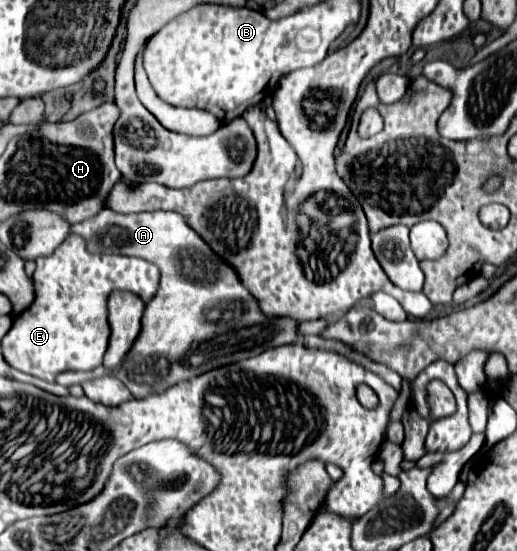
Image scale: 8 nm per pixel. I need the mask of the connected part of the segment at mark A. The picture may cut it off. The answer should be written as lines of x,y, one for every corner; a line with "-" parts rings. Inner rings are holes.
103,209
99,217
91,217
91,221
81,221
79,225
73,225
71,233
87,237
87,241
91,241
91,249
95,249
97,253
133,255
159,265
161,285
159,293
155,295
155,299
151,299
151,305
147,305
147,309
145,303
133,293
113,291
107,303
110,337
103,365
107,369
115,369
117,365
119,367
115,371
93,369
89,373
65,371
57,375
59,385
71,387
73,383
83,383
87,379
111,373
117,379
121,379
131,389
131,393
135,393
135,399
141,399
151,393
159,393
175,385
177,381
197,377
221,365
255,357
271,347
287,343
303,343
315,349
335,349
339,353
345,353
353,361
359,361
361,365
367,365
367,369
373,369
373,373
383,377
395,389
401,389
401,377
397,375
397,371
393,373
393,369
389,369
387,365
375,363
367,355
353,351
343,341
323,339
319,335
303,337
297,333
299,321
291,317
269,319
259,309
259,301
241,283
237,269
225,259
221,261
221,257
217,257
217,253
211,251
211,247
203,241
203,237
197,235
189,227
189,223
177,213
155,211
155,213
121,215
113,213
111,209
-
141,317
143,317
143,333
141,333

